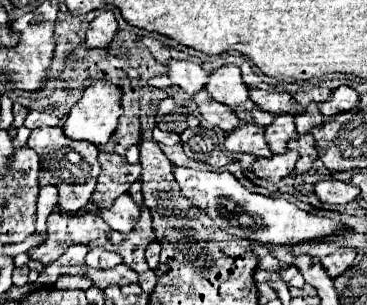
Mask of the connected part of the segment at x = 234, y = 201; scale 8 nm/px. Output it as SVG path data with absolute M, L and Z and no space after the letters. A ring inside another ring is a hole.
M174 167L174 179L180 185L180 191L192 201L194 207L200 207L218 229L242 237L254 239L260 243L300 243L308 239L326 237L328 233L340 231L344 225L340 221L332 221L328 217L318 217L308 211L302 211L294 203L284 197L268 197L260 193L252 193L228 171L198 171L188 167Z

